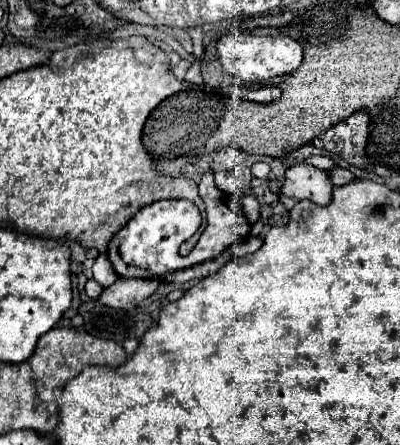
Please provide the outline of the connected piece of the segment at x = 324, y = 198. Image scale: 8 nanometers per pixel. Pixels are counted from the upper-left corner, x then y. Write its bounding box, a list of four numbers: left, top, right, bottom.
[280,163,334,205]

